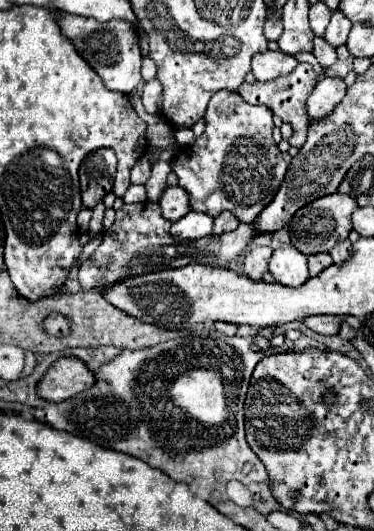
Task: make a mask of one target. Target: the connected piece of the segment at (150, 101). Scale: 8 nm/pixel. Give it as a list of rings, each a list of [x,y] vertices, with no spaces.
[[[155,79],[145,83],[143,93],[141,93],[141,99],[143,99],[143,105],[145,105],[145,111],[147,113],[153,113],[155,115],[155,113],[161,111],[161,95],[163,95],[161,83],[157,83]]]

